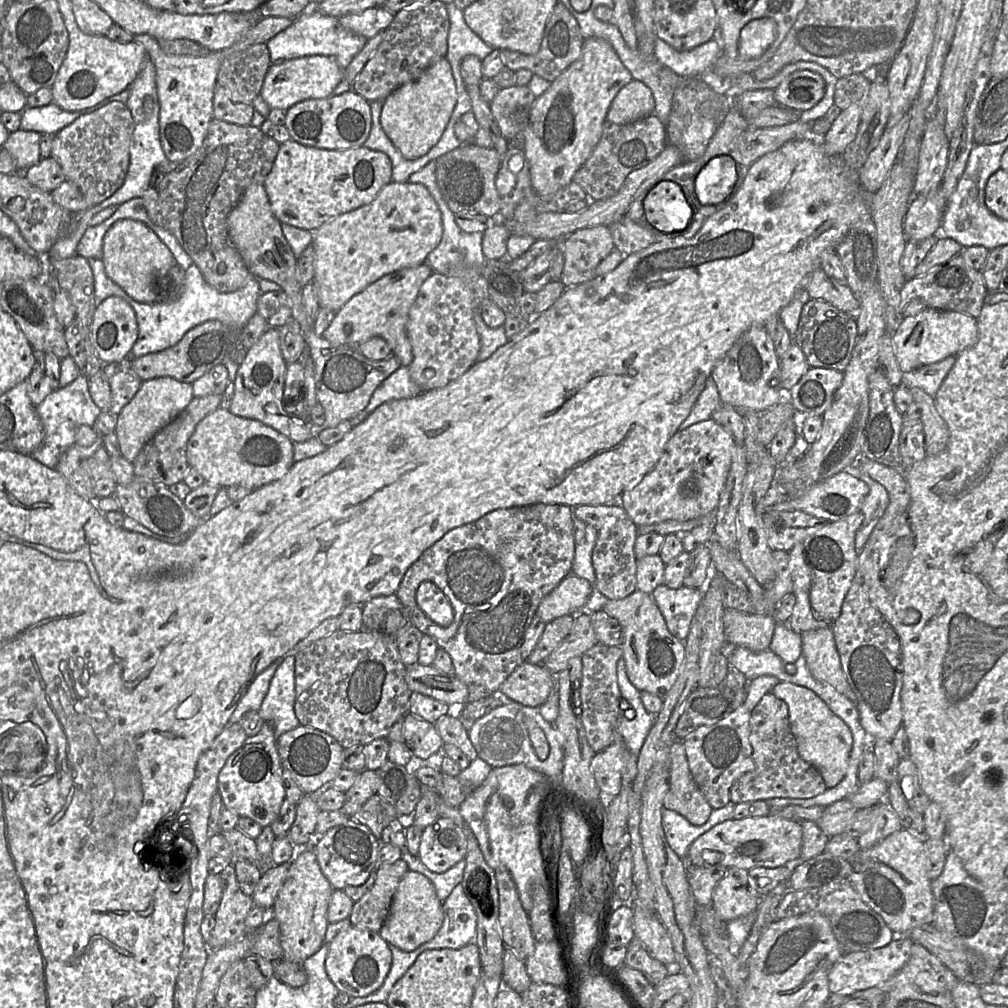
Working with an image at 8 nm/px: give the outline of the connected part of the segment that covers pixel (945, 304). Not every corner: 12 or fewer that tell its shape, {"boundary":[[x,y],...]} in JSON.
{"boundary":[[958,254],[906,278],[901,316],[914,299],[976,319],[987,291],[983,273]]}

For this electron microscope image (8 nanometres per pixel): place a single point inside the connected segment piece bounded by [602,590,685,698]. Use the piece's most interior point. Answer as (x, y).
(653, 656)

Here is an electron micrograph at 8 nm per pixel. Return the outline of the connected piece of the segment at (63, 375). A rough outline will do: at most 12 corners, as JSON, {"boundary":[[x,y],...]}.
{"boundary":[[70,356],[59,387],[35,407],[41,445],[30,455],[51,469],[78,427],[101,413]]}

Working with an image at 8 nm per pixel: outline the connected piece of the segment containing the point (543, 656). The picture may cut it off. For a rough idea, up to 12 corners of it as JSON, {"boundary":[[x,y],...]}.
{"boundary":[[574,616],[548,622],[527,661],[542,665],[570,633]]}

